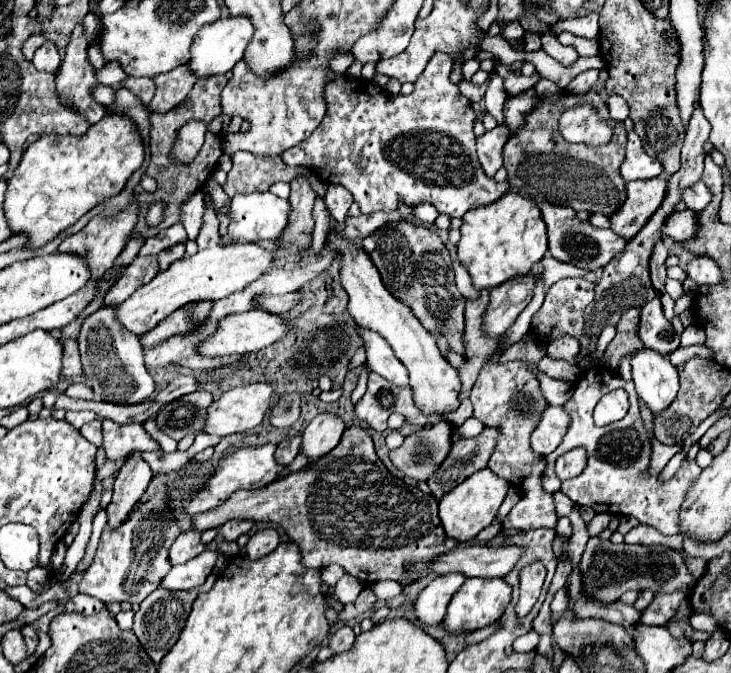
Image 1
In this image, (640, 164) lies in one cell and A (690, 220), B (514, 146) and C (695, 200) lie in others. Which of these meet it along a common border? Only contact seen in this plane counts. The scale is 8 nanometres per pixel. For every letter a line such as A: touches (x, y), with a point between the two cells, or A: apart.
A: apart
B: touches (623, 159)
C: apart

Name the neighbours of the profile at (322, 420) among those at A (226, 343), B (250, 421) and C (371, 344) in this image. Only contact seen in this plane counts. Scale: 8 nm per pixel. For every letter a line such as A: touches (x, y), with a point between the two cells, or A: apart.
A: apart
B: apart
C: apart

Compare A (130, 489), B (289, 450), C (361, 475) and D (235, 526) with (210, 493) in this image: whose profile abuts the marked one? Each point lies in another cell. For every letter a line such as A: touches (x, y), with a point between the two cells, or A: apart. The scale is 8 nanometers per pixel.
A: apart
B: touches (275, 457)
C: touches (231, 495)
D: apart

